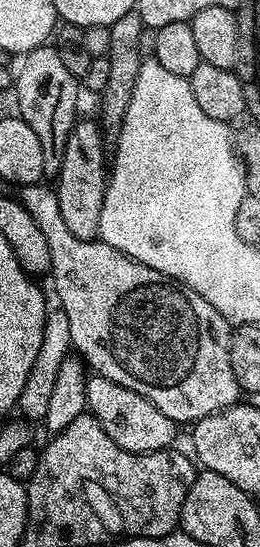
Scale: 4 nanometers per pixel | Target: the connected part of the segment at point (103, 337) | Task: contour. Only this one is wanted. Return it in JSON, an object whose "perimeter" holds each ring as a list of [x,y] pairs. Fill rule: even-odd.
{"perimeter":[[[46,183],[21,186],[17,190],[16,196],[24,207],[24,211],[28,211],[28,215],[32,215],[32,219],[36,219],[40,231],[44,231],[44,239],[48,239],[48,251],[50,252],[49,276],[51,278],[54,277],[54,289],[58,292],[59,303],[57,304],[70,320],[68,328],[71,332],[71,346],[75,350],[78,348],[83,353],[78,352],[84,358],[85,364],[91,370],[94,368],[93,372],[97,376],[112,379],[140,395],[144,395],[144,399],[148,399],[156,407],[160,407],[160,411],[164,411],[164,415],[168,415],[168,419],[172,419],[175,423],[183,423],[182,421],[193,423],[213,413],[219,413],[220,410],[226,409],[229,405],[239,404],[240,397],[238,395],[240,395],[240,388],[238,386],[238,379],[232,369],[232,359],[230,358],[232,326],[229,321],[222,318],[220,311],[216,311],[216,307],[212,307],[208,303],[208,299],[204,299],[195,289],[190,289],[182,281],[174,281],[160,271],[152,271],[152,267],[148,267],[144,263],[125,257],[123,253],[116,251],[111,245],[104,243],[100,239],[81,241],[76,235],[72,235],[72,232],[68,231],[67,224],[64,223],[63,216],[60,213],[57,192],[51,186],[49,189]]]}

